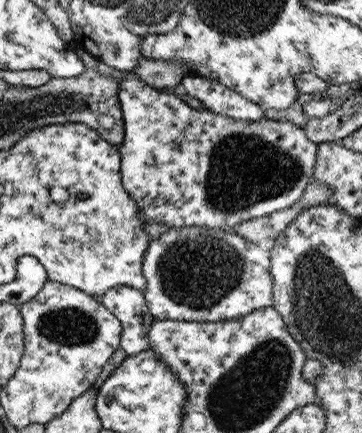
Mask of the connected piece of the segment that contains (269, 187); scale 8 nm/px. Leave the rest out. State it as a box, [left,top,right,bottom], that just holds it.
[74,46,318,231]

